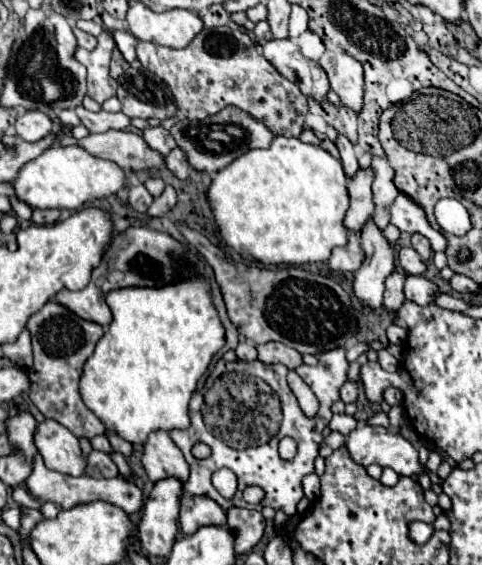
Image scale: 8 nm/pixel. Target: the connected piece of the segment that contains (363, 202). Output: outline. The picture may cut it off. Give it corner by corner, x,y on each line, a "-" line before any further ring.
359,168
359,172
347,180
351,206
345,216
345,226
353,232
359,232
361,226
371,218
371,212
375,210
375,202
371,200
373,178
375,178
373,168

